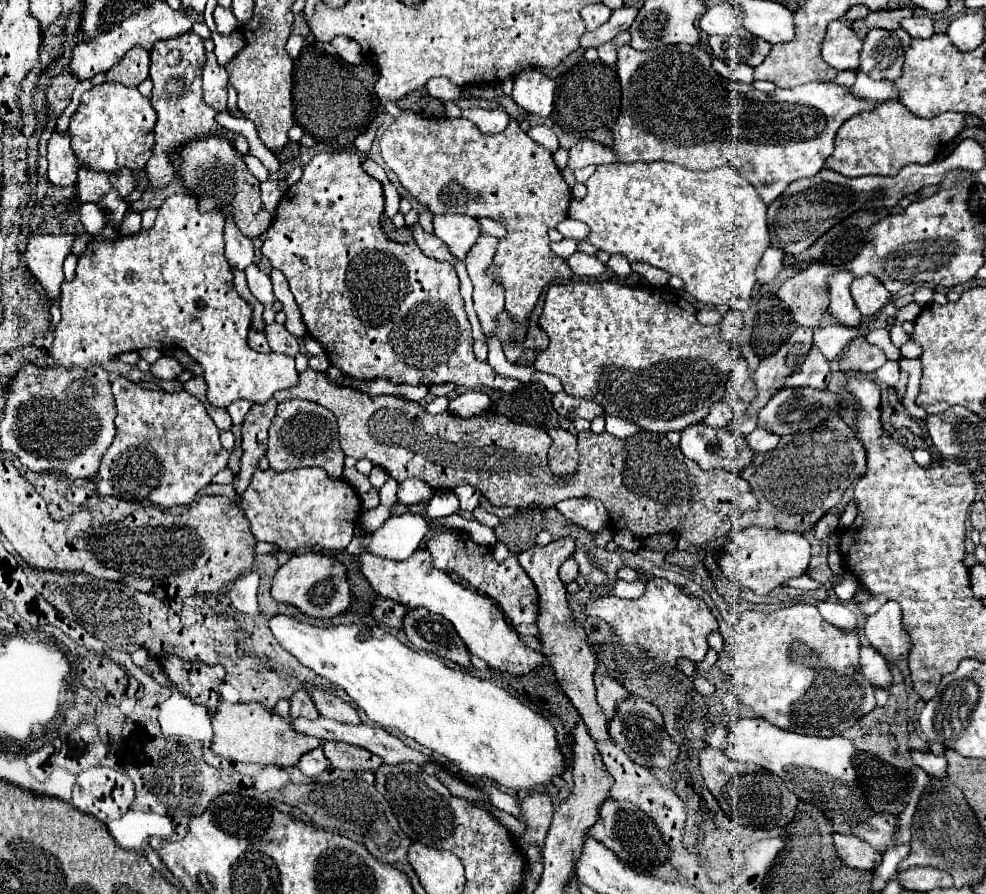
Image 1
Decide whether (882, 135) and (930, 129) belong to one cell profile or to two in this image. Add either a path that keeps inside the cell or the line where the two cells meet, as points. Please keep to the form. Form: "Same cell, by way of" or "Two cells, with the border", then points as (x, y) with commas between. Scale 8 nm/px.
Same cell, by way of (883, 128)

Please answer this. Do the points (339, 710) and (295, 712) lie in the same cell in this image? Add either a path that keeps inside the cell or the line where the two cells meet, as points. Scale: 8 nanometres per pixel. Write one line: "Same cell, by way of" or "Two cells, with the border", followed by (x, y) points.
Two cells, with the border (306, 688), (307, 693), (310, 693), (310, 696), (314, 699), (316, 708), (318, 708), (318, 712), (321, 714), (321, 717)

